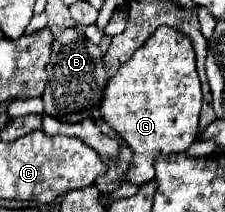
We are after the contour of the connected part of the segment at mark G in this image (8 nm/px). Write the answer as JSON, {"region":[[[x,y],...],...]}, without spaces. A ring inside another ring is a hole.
{"region":[[[159,28],[151,40],[143,48],[139,48],[131,60],[127,60],[113,78],[109,78],[107,88],[101,98],[101,116],[103,120],[127,142],[127,146],[133,150],[133,160],[129,164],[129,170],[125,174],[125,180],[141,186],[149,180],[153,180],[153,160],[157,156],[169,156],[177,152],[185,152],[197,138],[197,122],[201,112],[201,84],[195,70],[195,52],[191,46],[191,40],[187,36],[175,32],[173,28]]]}

